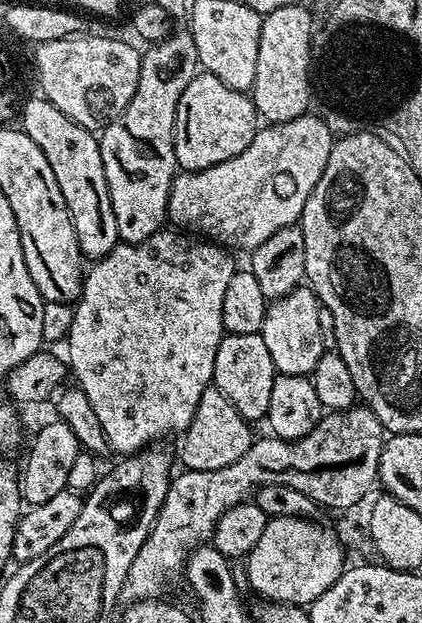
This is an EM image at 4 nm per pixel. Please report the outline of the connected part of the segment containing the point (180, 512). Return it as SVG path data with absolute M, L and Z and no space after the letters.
M355 406L347 414L326 414L303 440L255 439L250 448L236 462L216 470L191 472L182 470L170 481L170 489L162 503L162 509L154 519L154 528L149 538L140 546L126 580L122 584L121 599L126 602L158 600L161 592L170 584L174 572L181 573L187 565L191 552L199 545L205 545L213 537L215 528L230 509L253 497L255 491L266 484L282 485L302 491L318 506L327 504L330 508L350 508L366 496L366 491L378 480L378 463L384 443L384 429L378 416L368 406Z

